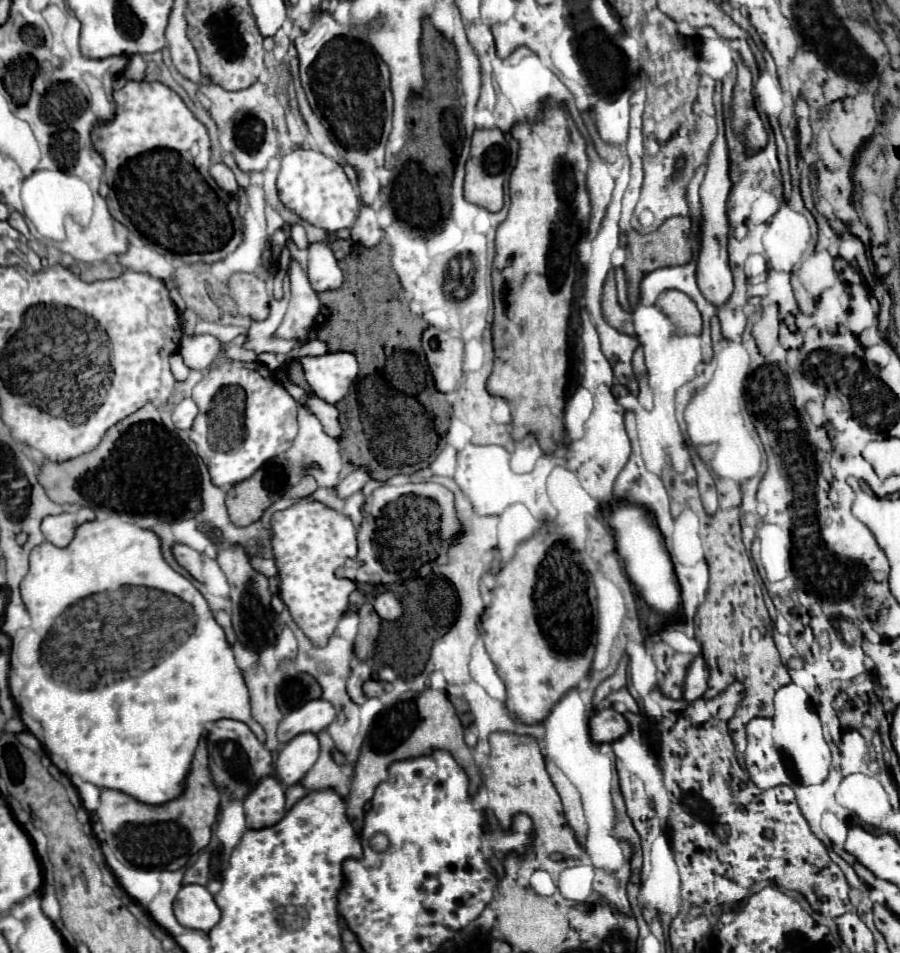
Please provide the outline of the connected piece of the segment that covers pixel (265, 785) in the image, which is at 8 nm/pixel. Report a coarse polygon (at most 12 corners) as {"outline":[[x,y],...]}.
{"outline":[[266,776],[244,800],[246,826],[262,830],[284,814],[284,790]]}

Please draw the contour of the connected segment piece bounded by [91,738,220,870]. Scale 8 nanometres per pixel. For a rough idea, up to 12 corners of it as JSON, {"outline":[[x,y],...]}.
{"outline":[[202,738],[186,790],[148,806],[102,790],[101,850],[144,870],[180,870],[208,846],[220,794]]}

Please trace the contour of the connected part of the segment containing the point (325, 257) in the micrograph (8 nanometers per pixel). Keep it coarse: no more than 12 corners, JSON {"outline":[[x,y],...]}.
{"outline":[[312,244],[308,278],[316,292],[336,290],[344,276],[326,244]]}

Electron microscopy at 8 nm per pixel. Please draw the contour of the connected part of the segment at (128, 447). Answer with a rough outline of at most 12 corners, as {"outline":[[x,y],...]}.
{"outline":[[154,404],[42,466],[56,504],[192,520],[196,456]]}

